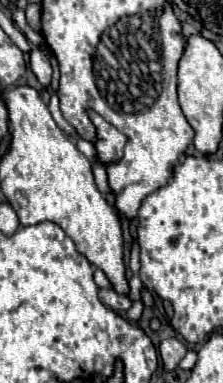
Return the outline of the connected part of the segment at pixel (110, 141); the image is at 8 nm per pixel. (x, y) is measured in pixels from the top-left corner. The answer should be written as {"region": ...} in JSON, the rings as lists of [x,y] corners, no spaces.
{"region":[[[88,112],[88,116],[94,122],[96,132],[98,132],[98,142],[96,142],[98,158],[104,164],[108,164],[112,160],[120,160],[122,158],[122,148],[126,144],[126,136],[122,132],[118,132],[112,124],[108,124],[100,114]]]}

